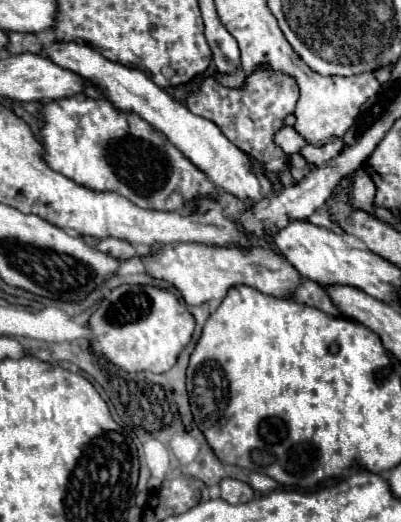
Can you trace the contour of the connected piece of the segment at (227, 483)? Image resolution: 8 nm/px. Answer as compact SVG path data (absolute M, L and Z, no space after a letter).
M222 479L220 497L228 503L248 503L250 499L254 499L254 489L238 479Z

